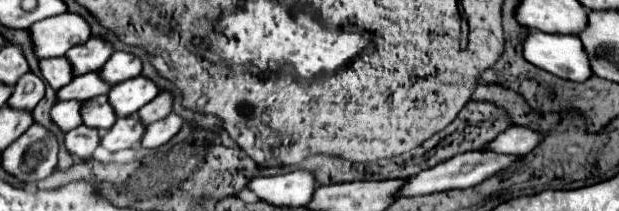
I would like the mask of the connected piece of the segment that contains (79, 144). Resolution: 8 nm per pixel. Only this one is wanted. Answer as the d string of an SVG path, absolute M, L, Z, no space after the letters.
M84 124L80 128L70 130L64 136L64 146L68 154L80 160L88 160L98 144L100 144L100 132L94 132L94 128L84 128Z

